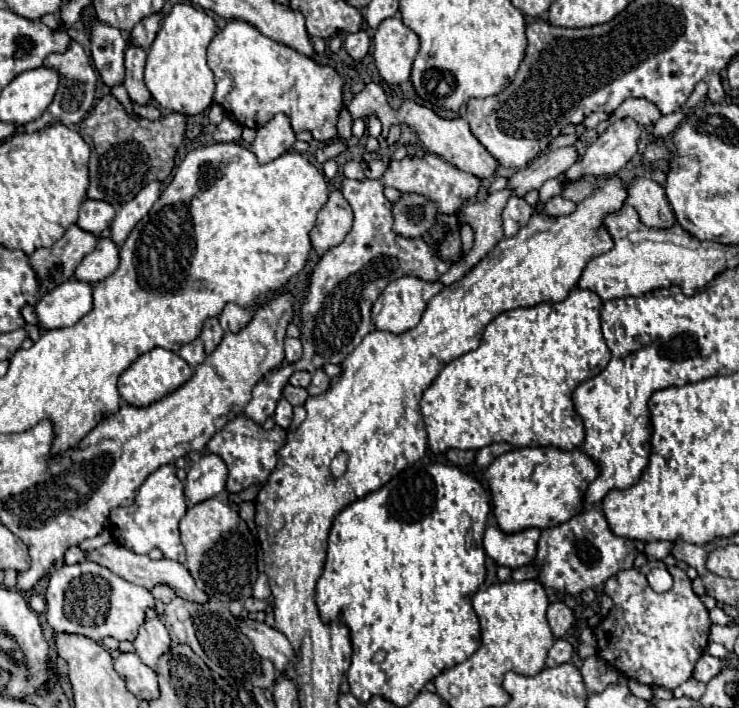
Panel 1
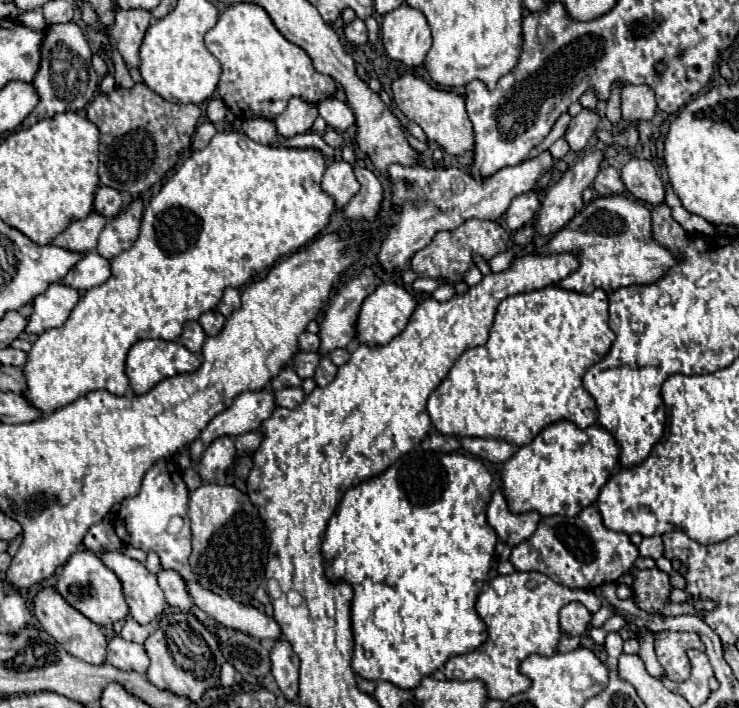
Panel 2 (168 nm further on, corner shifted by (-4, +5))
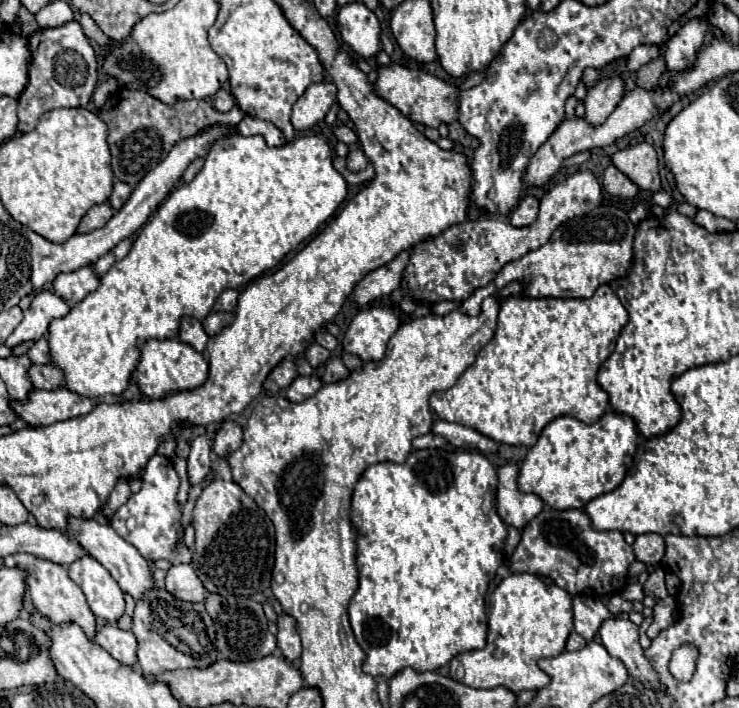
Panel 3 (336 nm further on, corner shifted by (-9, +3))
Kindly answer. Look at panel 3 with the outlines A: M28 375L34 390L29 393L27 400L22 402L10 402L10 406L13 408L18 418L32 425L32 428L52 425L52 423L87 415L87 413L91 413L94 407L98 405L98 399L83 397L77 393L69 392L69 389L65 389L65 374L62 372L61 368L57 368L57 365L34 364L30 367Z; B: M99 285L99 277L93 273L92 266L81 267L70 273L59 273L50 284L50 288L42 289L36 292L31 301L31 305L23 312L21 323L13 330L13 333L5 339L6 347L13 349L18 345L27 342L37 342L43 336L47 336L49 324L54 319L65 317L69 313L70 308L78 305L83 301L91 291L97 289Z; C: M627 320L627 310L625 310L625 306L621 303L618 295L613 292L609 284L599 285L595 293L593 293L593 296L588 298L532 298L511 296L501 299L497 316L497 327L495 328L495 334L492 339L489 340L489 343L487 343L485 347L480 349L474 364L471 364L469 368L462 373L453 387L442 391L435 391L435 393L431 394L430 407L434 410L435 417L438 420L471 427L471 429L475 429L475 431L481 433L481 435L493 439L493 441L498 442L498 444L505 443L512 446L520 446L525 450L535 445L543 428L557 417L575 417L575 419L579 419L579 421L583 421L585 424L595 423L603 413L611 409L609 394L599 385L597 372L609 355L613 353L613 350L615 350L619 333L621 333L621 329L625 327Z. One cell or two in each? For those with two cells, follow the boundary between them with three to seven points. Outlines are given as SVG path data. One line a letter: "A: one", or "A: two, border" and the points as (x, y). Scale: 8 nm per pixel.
A: two, border (63, 387), (48, 389), (34, 390)
B: two, border (49, 289), (60, 297), (70, 307)
C: one

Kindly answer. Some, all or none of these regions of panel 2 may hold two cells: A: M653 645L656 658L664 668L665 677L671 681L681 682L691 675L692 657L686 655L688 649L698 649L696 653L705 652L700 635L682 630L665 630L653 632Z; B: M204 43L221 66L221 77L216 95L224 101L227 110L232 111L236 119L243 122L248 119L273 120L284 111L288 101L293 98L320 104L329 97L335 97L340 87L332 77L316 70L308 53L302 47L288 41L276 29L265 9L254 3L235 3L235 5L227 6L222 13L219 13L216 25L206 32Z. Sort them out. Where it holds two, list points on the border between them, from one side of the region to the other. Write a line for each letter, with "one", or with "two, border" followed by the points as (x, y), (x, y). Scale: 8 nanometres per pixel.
A: one
B: one

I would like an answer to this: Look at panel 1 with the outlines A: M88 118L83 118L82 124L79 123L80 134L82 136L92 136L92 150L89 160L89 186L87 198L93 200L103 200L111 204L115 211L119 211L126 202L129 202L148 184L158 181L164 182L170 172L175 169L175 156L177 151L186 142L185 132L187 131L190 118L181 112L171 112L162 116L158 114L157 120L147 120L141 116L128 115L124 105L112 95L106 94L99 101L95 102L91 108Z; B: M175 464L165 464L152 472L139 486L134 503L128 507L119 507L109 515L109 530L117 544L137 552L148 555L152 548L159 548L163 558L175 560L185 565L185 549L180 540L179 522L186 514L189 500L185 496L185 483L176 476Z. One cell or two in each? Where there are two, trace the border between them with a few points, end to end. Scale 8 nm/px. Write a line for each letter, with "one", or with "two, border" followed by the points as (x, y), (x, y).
A: one
B: one

